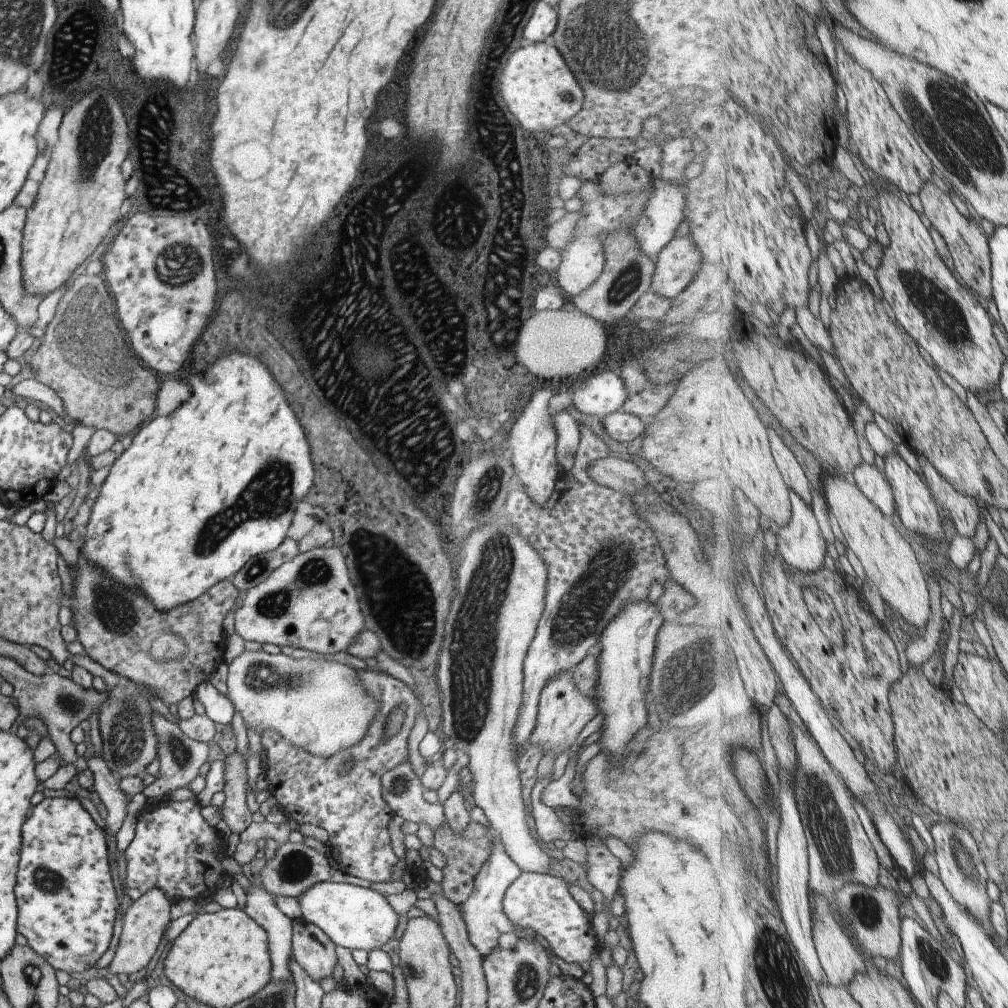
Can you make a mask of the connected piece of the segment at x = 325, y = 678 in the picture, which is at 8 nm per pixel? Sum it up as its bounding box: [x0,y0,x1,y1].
[228,649,380,758]

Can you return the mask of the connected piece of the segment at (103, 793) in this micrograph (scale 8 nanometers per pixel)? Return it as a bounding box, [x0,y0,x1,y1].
[83,753,131,838]

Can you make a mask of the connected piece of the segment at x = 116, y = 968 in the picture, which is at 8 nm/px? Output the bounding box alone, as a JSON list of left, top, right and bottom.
[108,888,173,976]

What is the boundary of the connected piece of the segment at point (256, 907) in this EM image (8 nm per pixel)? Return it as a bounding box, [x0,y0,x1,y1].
[245,886,293,982]

